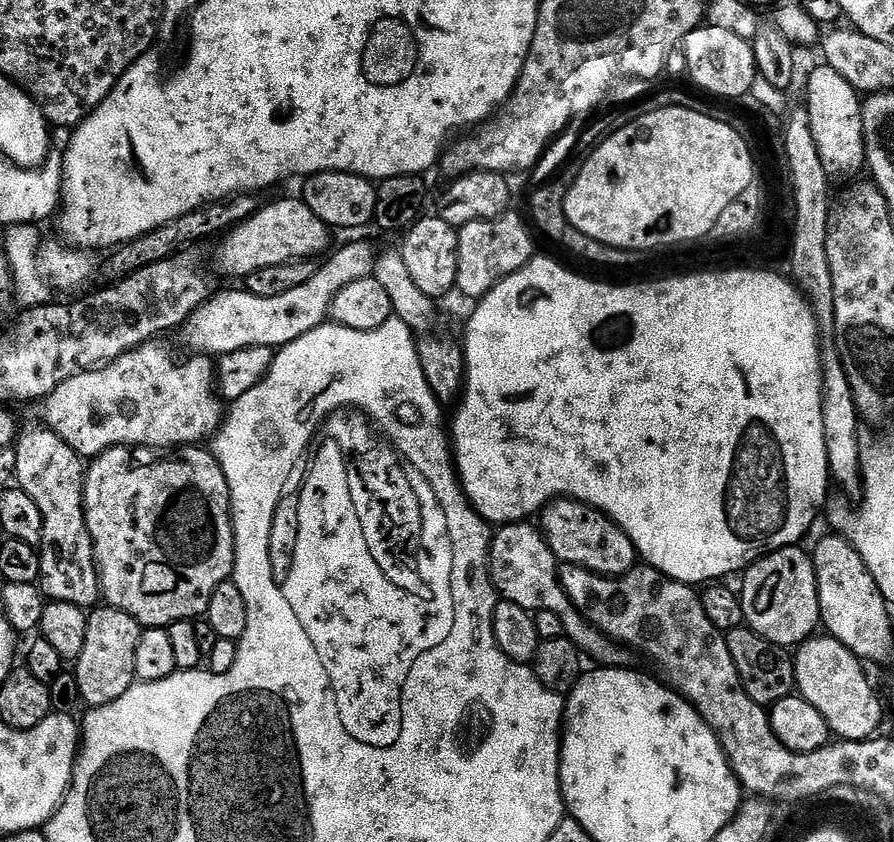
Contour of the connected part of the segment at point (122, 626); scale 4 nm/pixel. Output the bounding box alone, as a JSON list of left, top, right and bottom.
[75,606,142,706]

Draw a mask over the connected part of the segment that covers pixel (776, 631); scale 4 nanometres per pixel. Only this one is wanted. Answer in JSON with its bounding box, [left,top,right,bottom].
[738,546,818,646]

